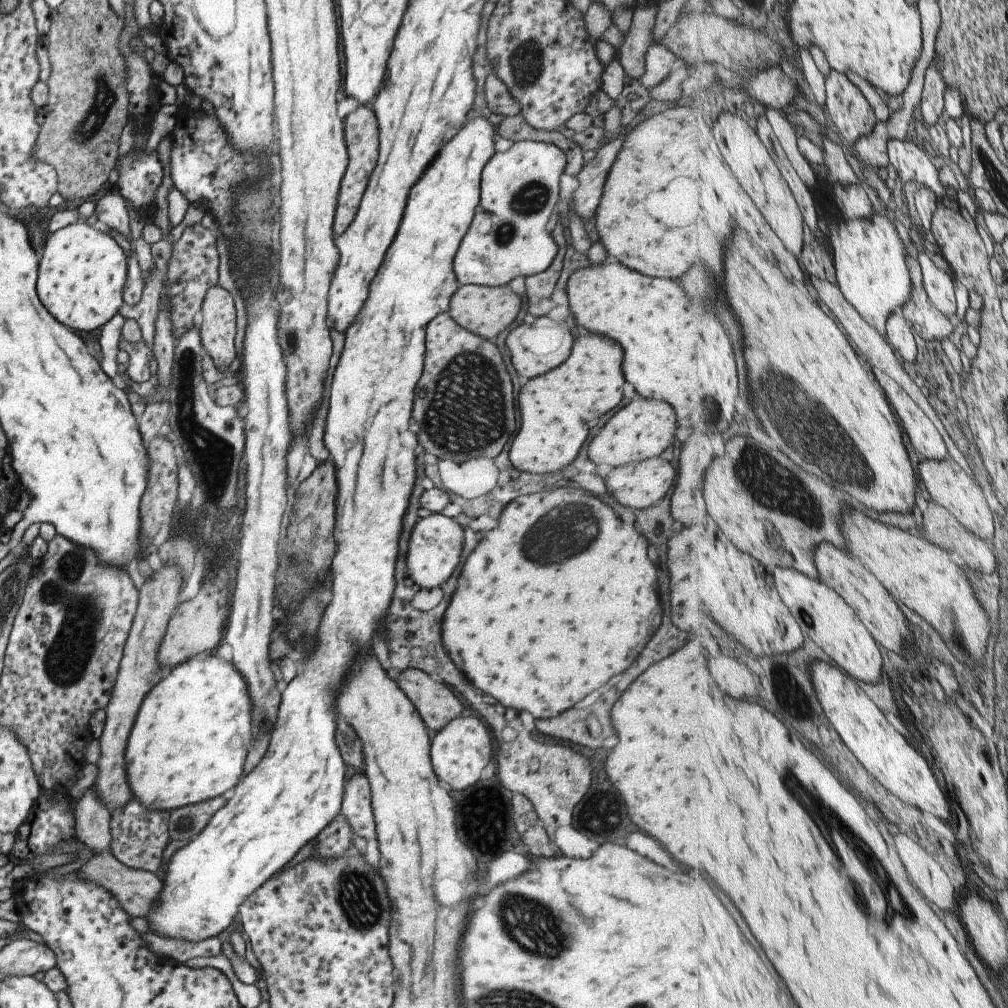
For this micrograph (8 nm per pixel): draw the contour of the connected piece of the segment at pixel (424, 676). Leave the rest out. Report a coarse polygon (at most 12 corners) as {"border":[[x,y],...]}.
{"border":[[405,668],[399,688],[429,730],[463,711],[455,694],[421,669]]}

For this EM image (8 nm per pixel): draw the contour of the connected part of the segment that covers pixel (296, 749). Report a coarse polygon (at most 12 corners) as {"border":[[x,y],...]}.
{"border":[[494,150],[409,190],[331,374],[331,598],[267,752],[144,914],[199,942],[340,812],[333,692],[391,600],[423,332]]}

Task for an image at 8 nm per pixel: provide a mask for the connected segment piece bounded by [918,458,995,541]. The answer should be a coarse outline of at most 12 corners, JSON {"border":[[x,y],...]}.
{"border":[[953,458],[920,459],[931,500],[983,540],[995,536],[985,492]]}

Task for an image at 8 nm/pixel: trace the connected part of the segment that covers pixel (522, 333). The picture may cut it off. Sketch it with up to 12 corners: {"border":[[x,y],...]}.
{"border":[[543,315],[518,324],[504,342],[509,362],[529,380],[559,366],[572,339]]}

